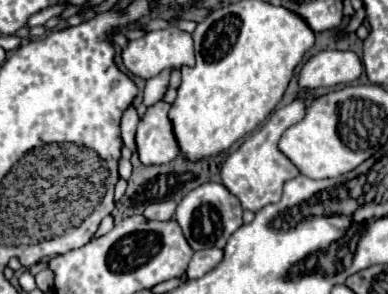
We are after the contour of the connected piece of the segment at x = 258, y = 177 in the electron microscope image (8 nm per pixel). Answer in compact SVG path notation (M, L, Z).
M294 100L288 106L274 110L272 116L256 132L252 132L238 150L234 150L226 158L222 172L220 172L222 184L240 200L244 210L258 212L266 204L278 202L282 196L282 186L300 174L298 168L278 148L278 140L282 138L282 132L286 132L286 128L298 124L298 120L302 120L304 114L306 114L306 108L304 108L302 100Z

